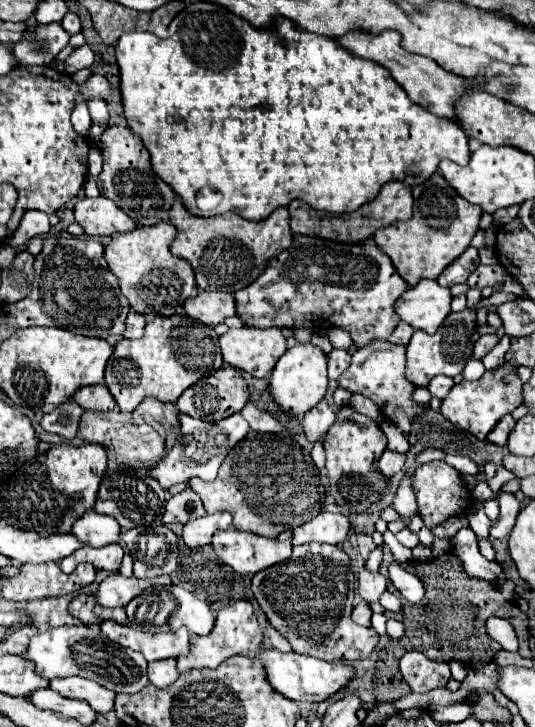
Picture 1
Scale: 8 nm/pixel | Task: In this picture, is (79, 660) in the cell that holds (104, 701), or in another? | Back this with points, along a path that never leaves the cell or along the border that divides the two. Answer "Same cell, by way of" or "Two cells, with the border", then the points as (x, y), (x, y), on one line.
Two cells, with the border (49, 681), (68, 676), (81, 676), (82, 678), (94, 680), (94, 682), (101, 684), (104, 688), (117, 693)

